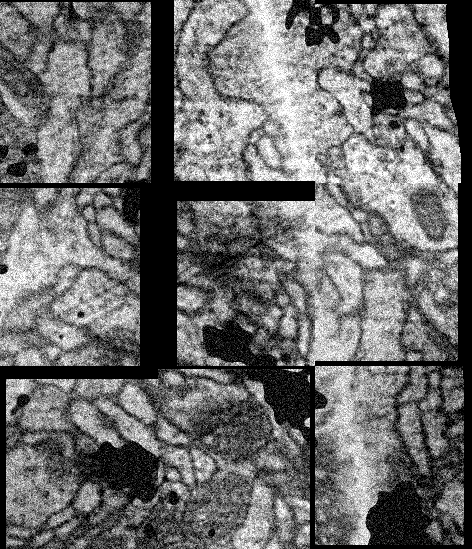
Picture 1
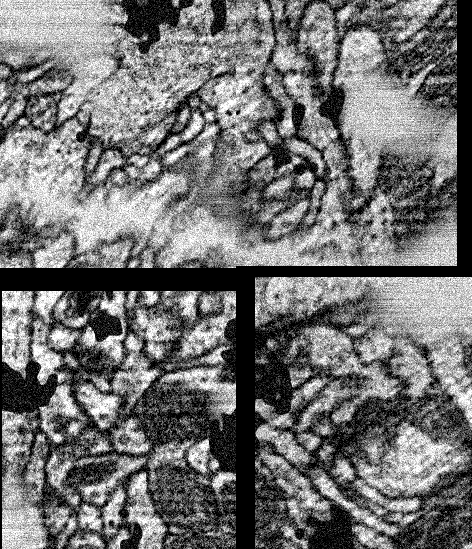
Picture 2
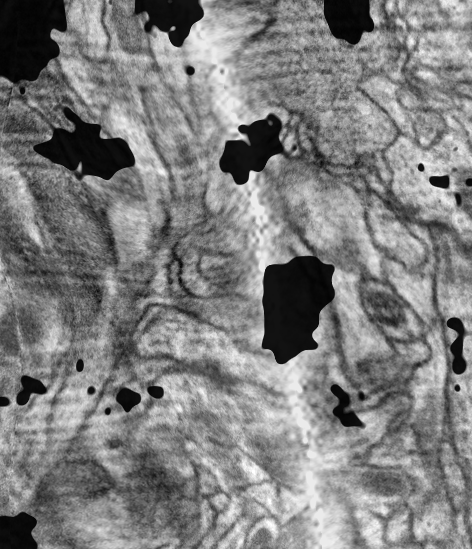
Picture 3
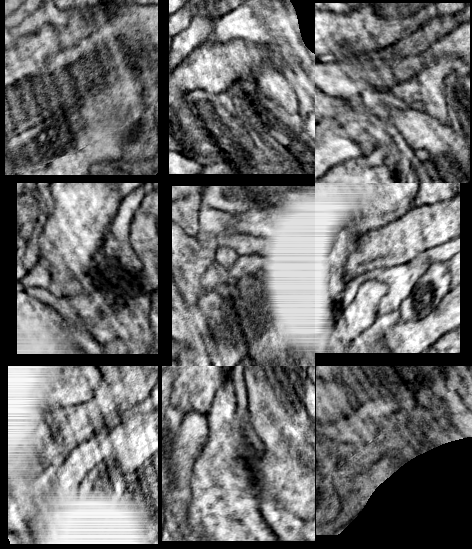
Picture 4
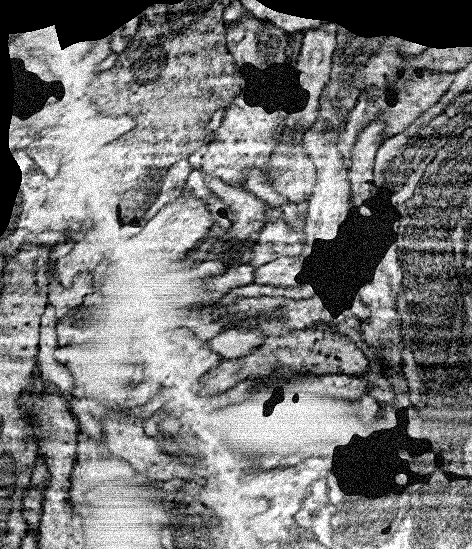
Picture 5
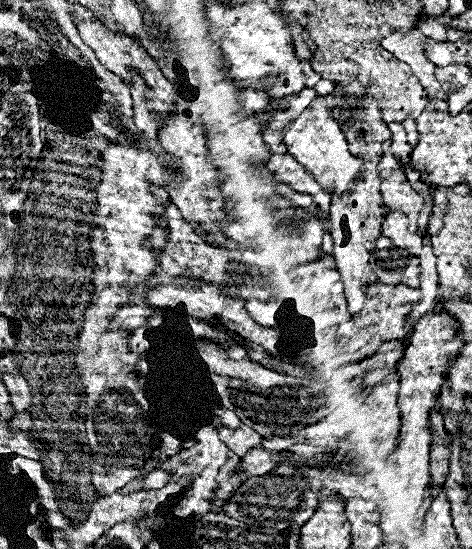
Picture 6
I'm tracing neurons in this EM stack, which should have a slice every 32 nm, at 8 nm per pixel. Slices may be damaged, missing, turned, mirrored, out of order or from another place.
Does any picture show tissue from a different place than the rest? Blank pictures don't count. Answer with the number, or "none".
none

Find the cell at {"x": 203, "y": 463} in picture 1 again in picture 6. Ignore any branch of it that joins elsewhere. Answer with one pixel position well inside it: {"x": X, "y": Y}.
{"x": 258, "y": 463}

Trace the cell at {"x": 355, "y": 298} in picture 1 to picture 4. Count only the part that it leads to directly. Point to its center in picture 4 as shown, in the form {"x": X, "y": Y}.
{"x": 402, "y": 278}

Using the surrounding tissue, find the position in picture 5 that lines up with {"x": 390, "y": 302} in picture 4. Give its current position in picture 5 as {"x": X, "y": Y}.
{"x": 81, "y": 286}

